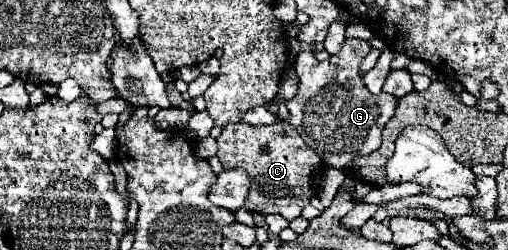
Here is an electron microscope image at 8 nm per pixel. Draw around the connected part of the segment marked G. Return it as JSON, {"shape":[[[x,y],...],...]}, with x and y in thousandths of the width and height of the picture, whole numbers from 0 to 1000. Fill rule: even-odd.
{"shape":[[[685,152],[669,220],[626,244],[618,228],[618,172],[594,172],[594,204],[579,252],[591,308],[591,356],[587,380],[567,404],[571,492],[594,540],[598,572],[618,596],[642,660],[661,676],[685,668],[705,620],[728,620],[752,572],[752,516],[780,436],[783,396],[776,380],[732,380],[705,300],[705,268],[724,204],[724,164]]]}

